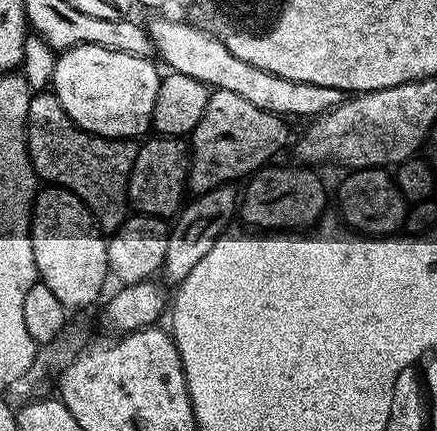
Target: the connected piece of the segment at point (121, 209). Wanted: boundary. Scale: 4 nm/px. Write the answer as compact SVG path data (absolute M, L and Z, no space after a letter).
M37 90L30 95L27 106L25 145L33 171L46 185L65 188L78 196L88 206L96 227L102 233L121 230L121 223L131 212L129 179L138 149L132 139L85 132L65 113L52 91Z

